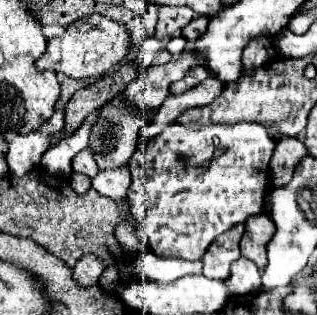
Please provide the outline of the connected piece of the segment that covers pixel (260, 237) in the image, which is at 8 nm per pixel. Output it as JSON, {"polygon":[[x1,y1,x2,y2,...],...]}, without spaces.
{"polygon":[[258,214,246,220,246,232,240,242,242,256,252,260,260,270,266,268,266,246,272,240,272,232,276,232,272,220,266,214]]}

